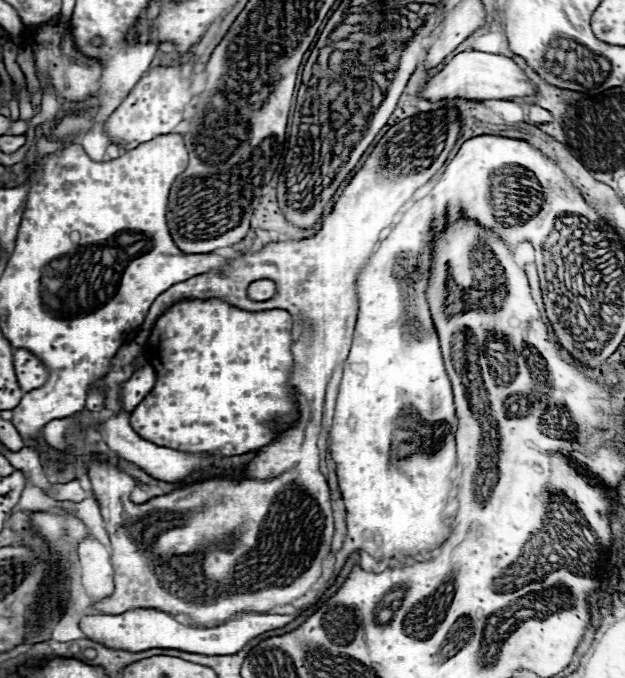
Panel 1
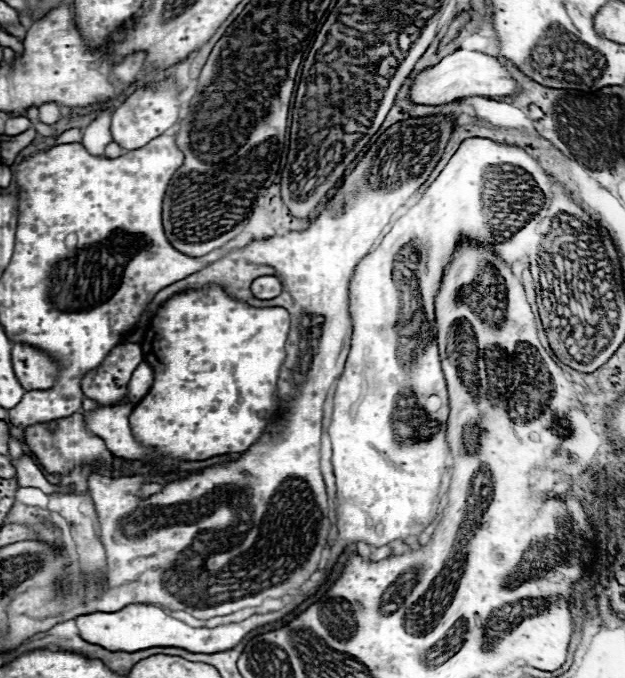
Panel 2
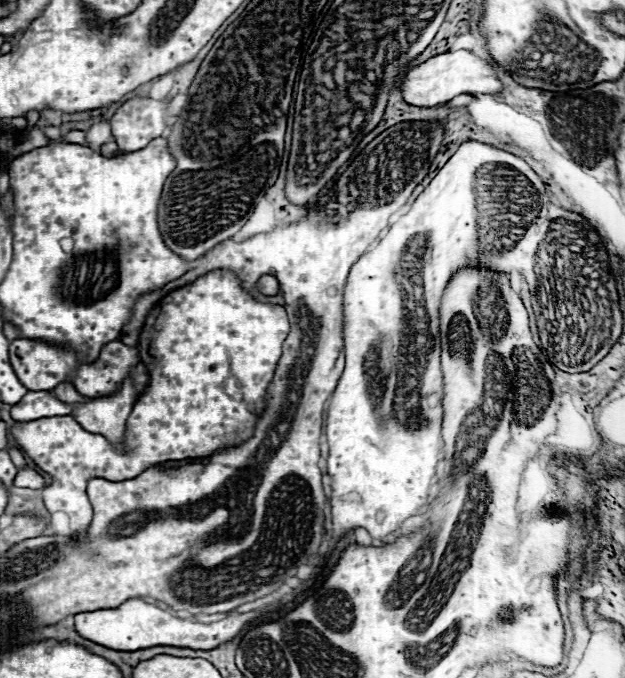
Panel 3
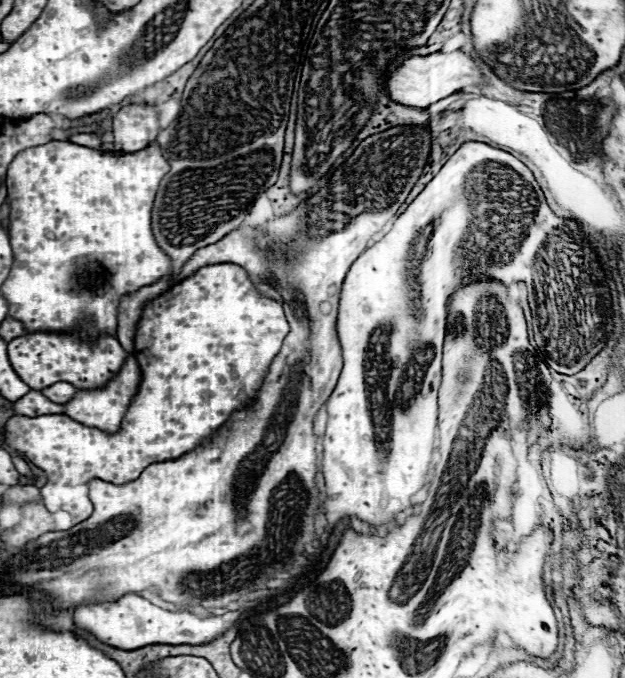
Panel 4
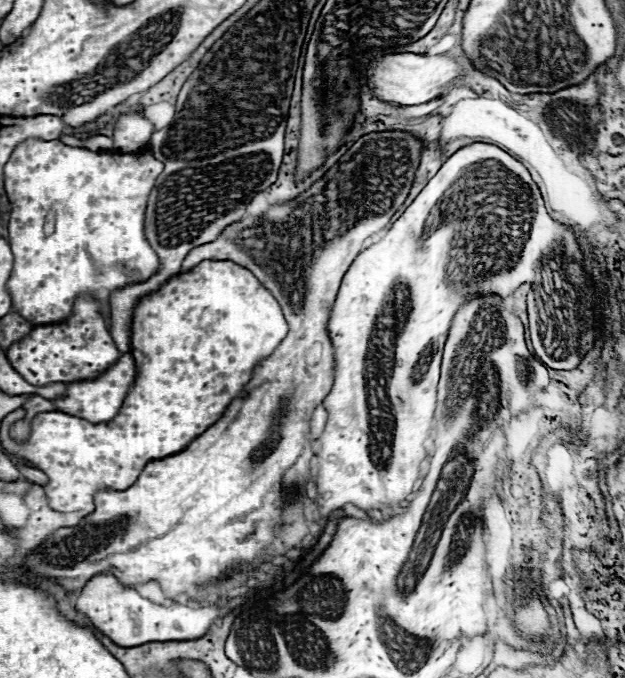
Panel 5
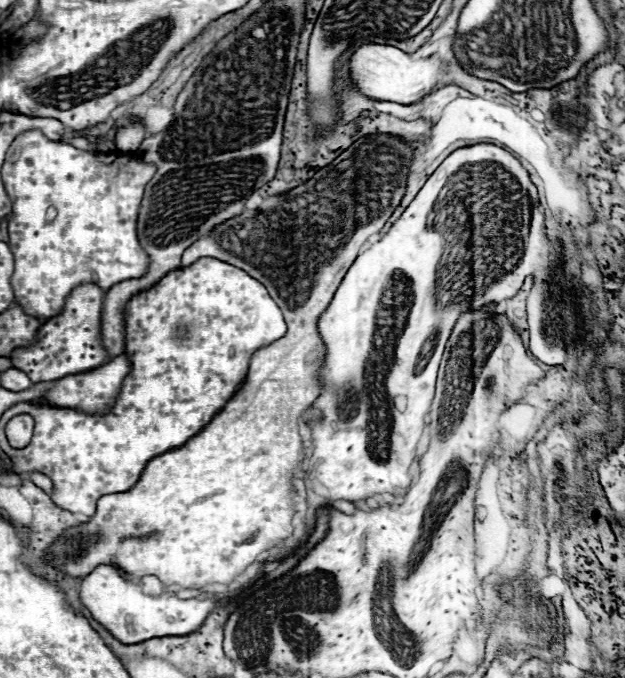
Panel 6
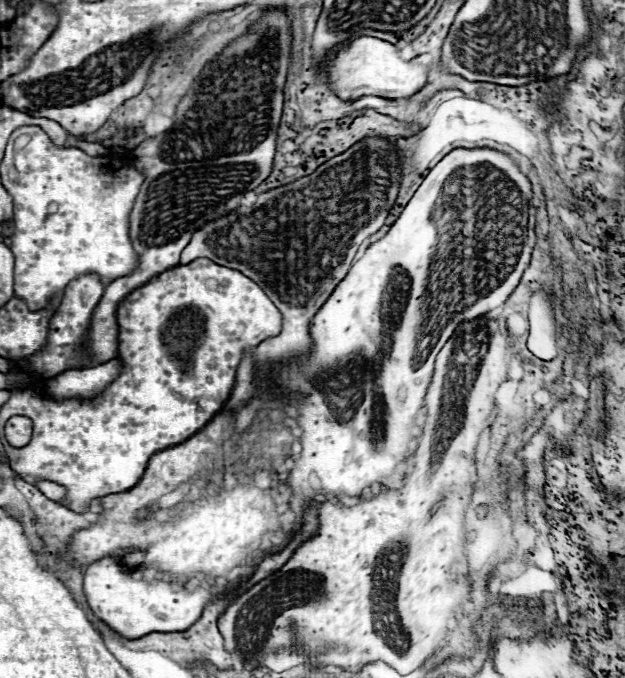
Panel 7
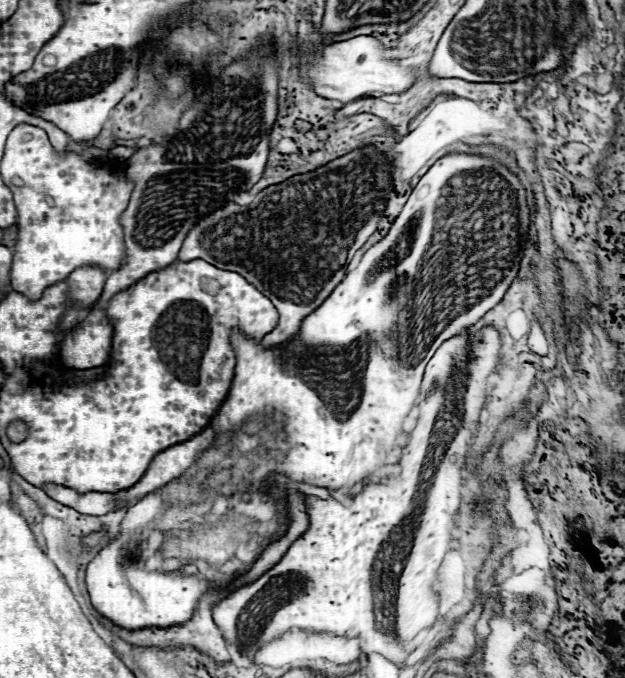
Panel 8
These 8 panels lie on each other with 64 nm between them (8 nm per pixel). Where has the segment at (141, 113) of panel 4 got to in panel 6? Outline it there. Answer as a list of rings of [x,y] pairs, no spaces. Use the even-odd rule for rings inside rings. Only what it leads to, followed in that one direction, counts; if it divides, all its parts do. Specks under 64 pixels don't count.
[[[130,122],[116,134],[116,148],[120,152],[134,152],[144,138],[146,138],[146,128],[140,122]]]

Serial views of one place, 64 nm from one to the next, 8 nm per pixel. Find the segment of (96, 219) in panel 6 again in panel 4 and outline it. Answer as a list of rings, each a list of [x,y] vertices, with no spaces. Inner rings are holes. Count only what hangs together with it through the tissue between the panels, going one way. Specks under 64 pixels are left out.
[[[52,140],[48,144],[32,146],[14,156],[14,160],[8,164],[8,174],[6,174],[6,188],[8,188],[8,200],[10,200],[10,244],[14,250],[14,268],[10,270],[10,276],[6,284],[2,284],[2,296],[6,296],[10,304],[8,316],[20,320],[26,326],[26,332],[72,332],[78,330],[82,324],[86,332],[90,332],[92,338],[96,338],[100,332],[106,332],[114,336],[116,332],[116,314],[118,314],[118,300],[126,292],[134,292],[134,288],[148,286],[156,282],[158,278],[170,274],[170,260],[168,256],[156,246],[152,238],[152,228],[150,228],[150,210],[152,202],[158,190],[158,184],[162,176],[170,170],[170,164],[162,156],[160,148],[156,142],[148,144],[142,152],[132,152],[132,154],[102,154],[100,150],[90,150],[72,142],[58,142]]]

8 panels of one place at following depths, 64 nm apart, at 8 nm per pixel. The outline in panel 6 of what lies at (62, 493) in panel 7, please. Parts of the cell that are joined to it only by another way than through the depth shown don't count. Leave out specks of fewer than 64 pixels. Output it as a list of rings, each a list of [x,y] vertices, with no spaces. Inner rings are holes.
[[[34,472],[34,474],[26,474],[26,478],[30,478],[38,488],[42,488],[46,494],[52,494],[52,480],[48,478],[48,476],[42,476],[42,474],[38,474],[38,472]]]

